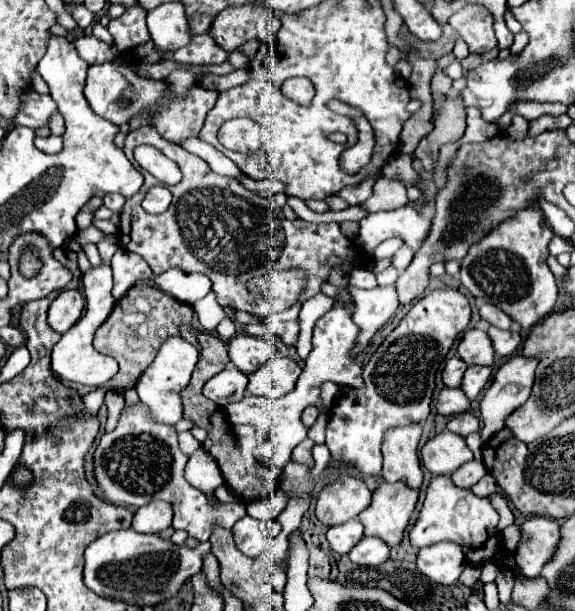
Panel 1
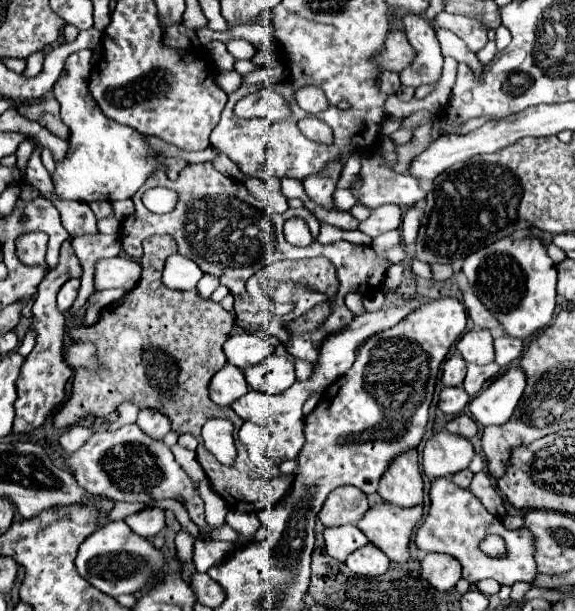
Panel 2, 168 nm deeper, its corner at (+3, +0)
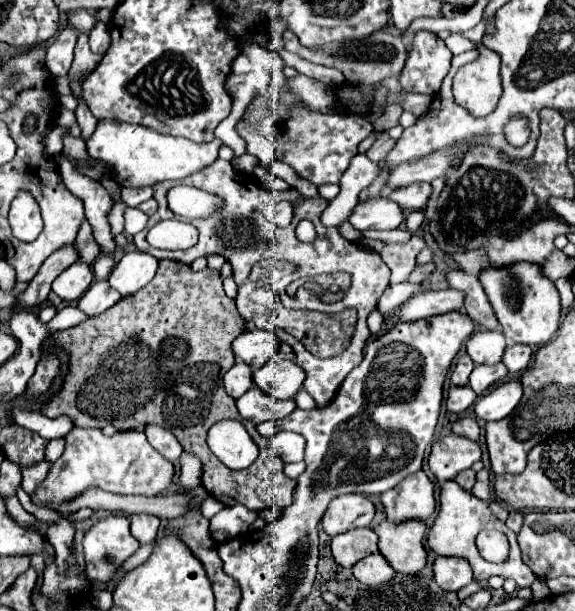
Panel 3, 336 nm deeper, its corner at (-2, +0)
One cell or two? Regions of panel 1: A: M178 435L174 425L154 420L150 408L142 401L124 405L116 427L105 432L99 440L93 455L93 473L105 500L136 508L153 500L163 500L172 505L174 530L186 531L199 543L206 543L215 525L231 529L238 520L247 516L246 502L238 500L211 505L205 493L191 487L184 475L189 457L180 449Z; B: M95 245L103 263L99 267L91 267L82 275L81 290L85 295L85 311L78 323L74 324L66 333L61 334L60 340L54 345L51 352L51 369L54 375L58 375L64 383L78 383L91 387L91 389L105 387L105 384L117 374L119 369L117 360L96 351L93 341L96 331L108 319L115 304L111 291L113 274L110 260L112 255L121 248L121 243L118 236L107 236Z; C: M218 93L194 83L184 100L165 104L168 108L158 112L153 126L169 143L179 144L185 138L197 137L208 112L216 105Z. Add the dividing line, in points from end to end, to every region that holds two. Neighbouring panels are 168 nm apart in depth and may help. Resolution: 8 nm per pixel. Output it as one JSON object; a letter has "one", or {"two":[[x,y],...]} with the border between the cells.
{"A":"one","B":"one","C":"one"}

